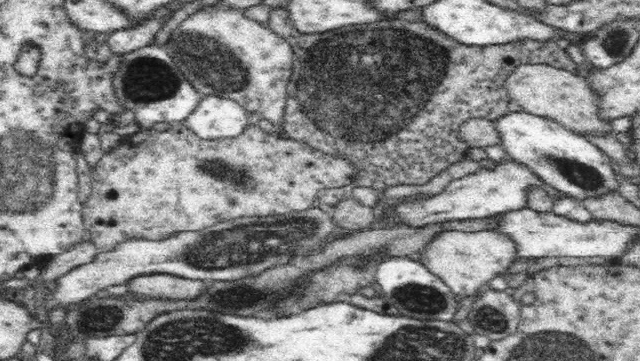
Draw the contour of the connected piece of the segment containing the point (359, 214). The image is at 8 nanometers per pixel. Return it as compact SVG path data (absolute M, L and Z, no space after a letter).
M354 197L338 202L330 213L337 228L360 231L375 221L374 209L364 206Z

